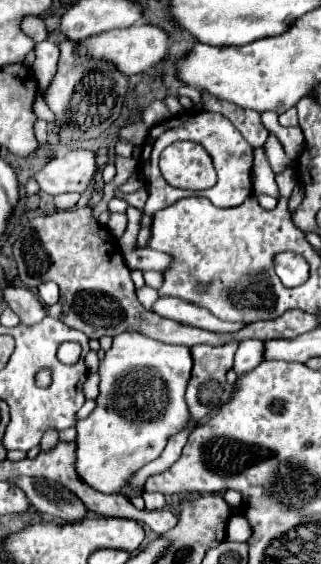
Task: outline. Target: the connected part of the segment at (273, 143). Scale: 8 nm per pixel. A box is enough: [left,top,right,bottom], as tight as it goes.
[262,134,290,172]

